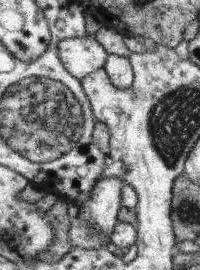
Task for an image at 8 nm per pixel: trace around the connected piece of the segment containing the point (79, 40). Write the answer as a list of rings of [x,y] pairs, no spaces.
[[[69,37],[58,44],[58,55],[63,66],[82,81],[87,75],[104,68],[108,52],[95,37]]]

